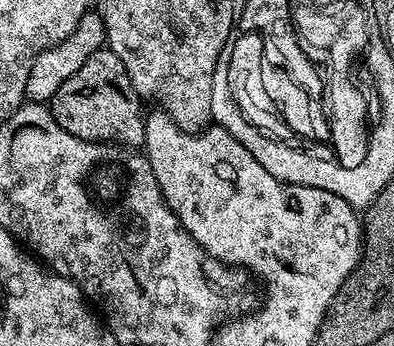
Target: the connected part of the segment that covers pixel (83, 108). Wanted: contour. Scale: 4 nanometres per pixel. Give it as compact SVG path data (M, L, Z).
M109 49L93 52L61 88L53 95L49 109L53 120L82 142L109 142L128 148L142 147L145 140L145 110L142 110L139 93L125 72L125 64Z

